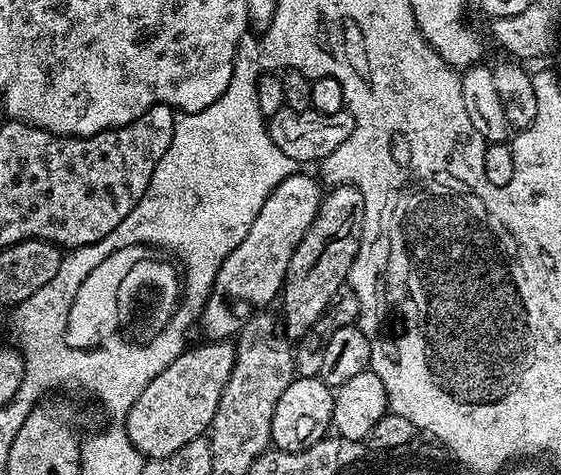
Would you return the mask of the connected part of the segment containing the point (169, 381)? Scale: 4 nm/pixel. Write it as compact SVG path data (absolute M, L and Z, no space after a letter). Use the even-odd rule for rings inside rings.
M205 340L202 346L190 345L174 360L131 404L131 412L125 417L127 436L131 436L131 444L146 459L169 458L171 452L183 448L183 444L191 444L191 440L202 437L215 420L215 408L219 408L219 396L223 396L223 388L227 388L227 380L231 376L231 368L235 364L235 346L229 340Z

